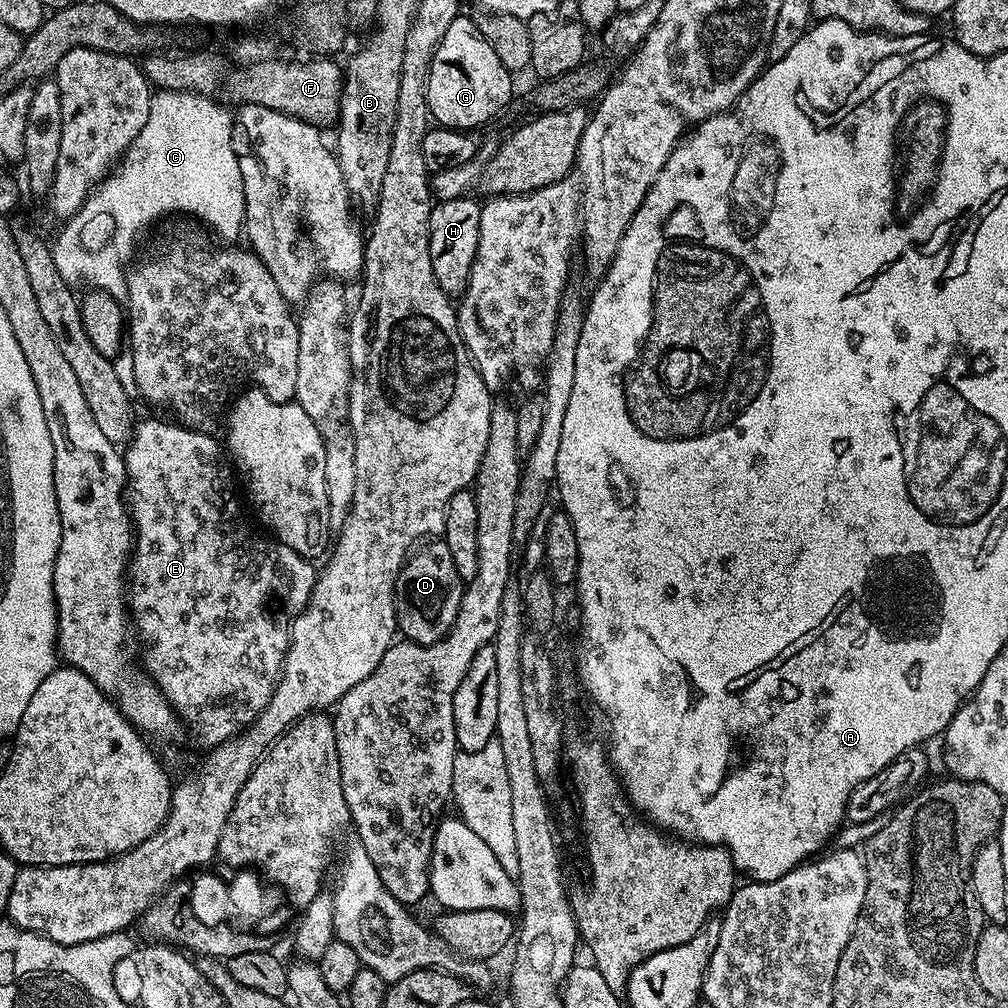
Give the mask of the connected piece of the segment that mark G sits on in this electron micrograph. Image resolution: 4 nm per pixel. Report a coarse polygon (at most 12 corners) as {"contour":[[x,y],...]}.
{"contour":[[461,14],[428,75],[442,128],[476,130],[512,100],[513,73]]}

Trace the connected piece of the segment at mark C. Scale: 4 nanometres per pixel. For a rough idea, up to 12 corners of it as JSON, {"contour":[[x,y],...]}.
{"contour":[[160,90],[115,171],[51,245],[119,297],[136,239],[189,212],[244,232],[234,116]]}

